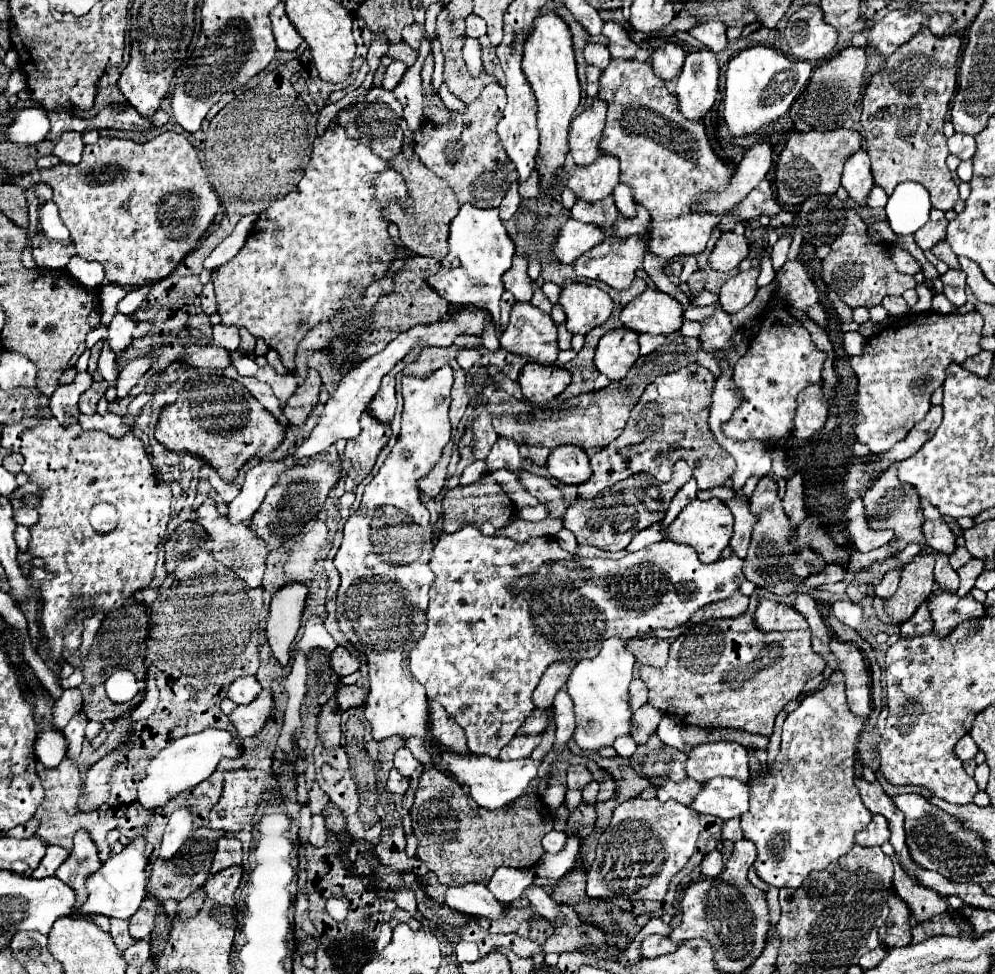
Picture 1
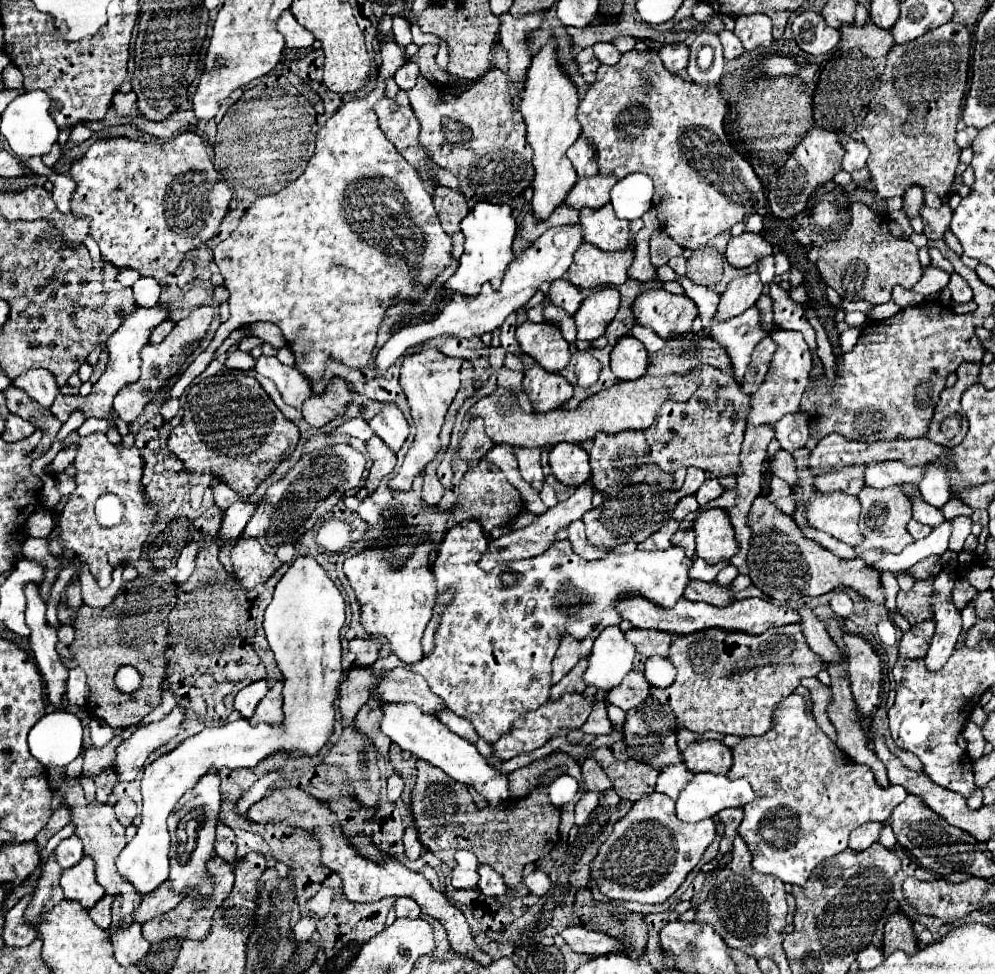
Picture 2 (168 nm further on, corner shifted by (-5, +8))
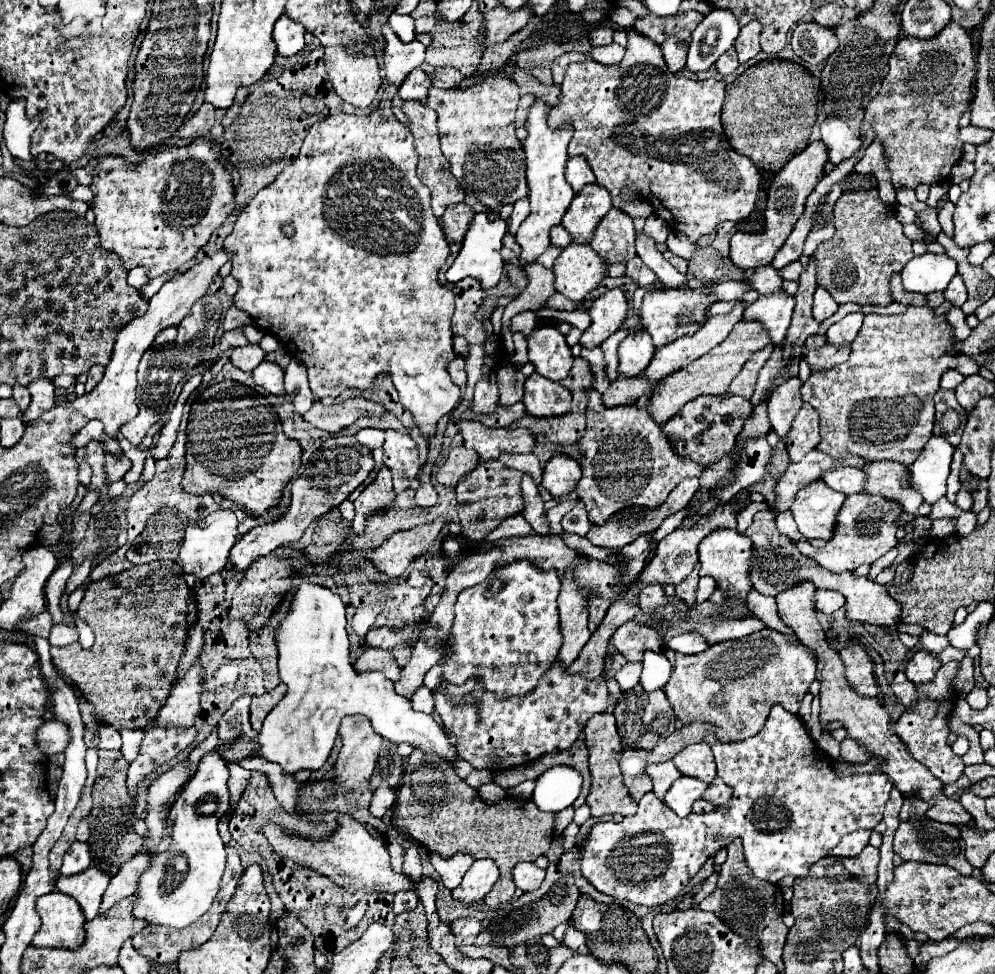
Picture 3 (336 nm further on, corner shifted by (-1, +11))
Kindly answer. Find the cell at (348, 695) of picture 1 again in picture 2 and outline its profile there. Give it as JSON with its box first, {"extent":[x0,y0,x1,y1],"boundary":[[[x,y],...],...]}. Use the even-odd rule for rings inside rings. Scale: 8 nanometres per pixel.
{"extent":[374,667,444,713],"boundary":[[[396,667],[392,671],[384,671],[386,679],[378,683],[378,691],[374,691],[376,697],[380,699],[390,699],[392,703],[414,703],[422,707],[426,713],[436,713],[444,703],[434,695],[422,679],[422,675],[406,669],[406,667]]]}

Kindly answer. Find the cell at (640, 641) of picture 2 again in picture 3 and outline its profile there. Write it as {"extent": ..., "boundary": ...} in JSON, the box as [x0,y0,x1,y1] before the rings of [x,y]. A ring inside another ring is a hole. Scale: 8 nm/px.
{"extent":[612,620,664,662],"boundary":[[[632,620],[622,624],[614,632],[612,642],[614,642],[616,650],[626,656],[628,662],[642,662],[642,654],[646,650],[652,650],[652,652],[662,652],[664,650],[662,636],[658,634],[658,630],[636,624]]]}

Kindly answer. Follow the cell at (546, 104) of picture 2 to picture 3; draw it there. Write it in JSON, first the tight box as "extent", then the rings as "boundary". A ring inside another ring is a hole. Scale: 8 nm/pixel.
{"extent":[516,100,574,266],"boundary":[[[534,100],[528,108],[528,116],[526,116],[526,138],[524,138],[524,154],[526,154],[526,178],[528,178],[528,200],[530,200],[530,208],[532,212],[528,214],[528,218],[520,224],[518,232],[516,232],[516,242],[522,246],[522,254],[520,254],[520,264],[524,266],[526,262],[534,262],[550,244],[550,228],[554,224],[560,224],[566,208],[570,206],[572,198],[574,198],[574,190],[570,188],[570,184],[564,178],[564,166],[568,160],[566,148],[570,142],[570,136],[574,134],[570,124],[566,124],[566,128],[550,128],[546,118],[550,114],[550,108],[546,102],[542,100]]]}

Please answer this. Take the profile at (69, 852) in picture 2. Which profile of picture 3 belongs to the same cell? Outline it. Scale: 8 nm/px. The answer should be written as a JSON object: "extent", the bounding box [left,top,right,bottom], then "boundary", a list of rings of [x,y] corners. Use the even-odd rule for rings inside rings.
{"extent":[60,840,92,876],"boundary":[[[74,840],[74,844],[66,850],[64,864],[62,864],[60,872],[62,872],[62,876],[72,876],[72,874],[86,870],[90,866],[90,862],[92,862],[92,858],[88,852],[88,844]]]}

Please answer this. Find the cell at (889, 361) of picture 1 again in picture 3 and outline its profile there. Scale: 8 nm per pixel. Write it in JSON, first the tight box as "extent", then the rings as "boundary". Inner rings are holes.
{"extent":[802,306,978,466],"boundary":[[[910,306],[904,314],[866,314],[858,336],[852,342],[850,358],[826,372],[810,372],[802,386],[802,402],[812,404],[820,414],[820,444],[832,458],[846,452],[864,456],[866,460],[896,460],[910,466],[922,452],[934,428],[934,394],[940,390],[940,376],[956,368],[964,376],[976,374],[978,364],[972,356],[962,354],[962,340],[954,338],[954,326],[944,314],[936,316],[932,308]]]}

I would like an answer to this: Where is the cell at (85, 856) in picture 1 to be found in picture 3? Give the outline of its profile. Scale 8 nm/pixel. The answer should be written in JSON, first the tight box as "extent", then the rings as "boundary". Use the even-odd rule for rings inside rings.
{"extent":[56,864,110,920],"boundary":[[[92,864],[80,874],[60,876],[56,882],[56,890],[72,896],[80,904],[86,920],[92,920],[98,914],[102,894],[108,888],[108,882],[110,878]]]}

